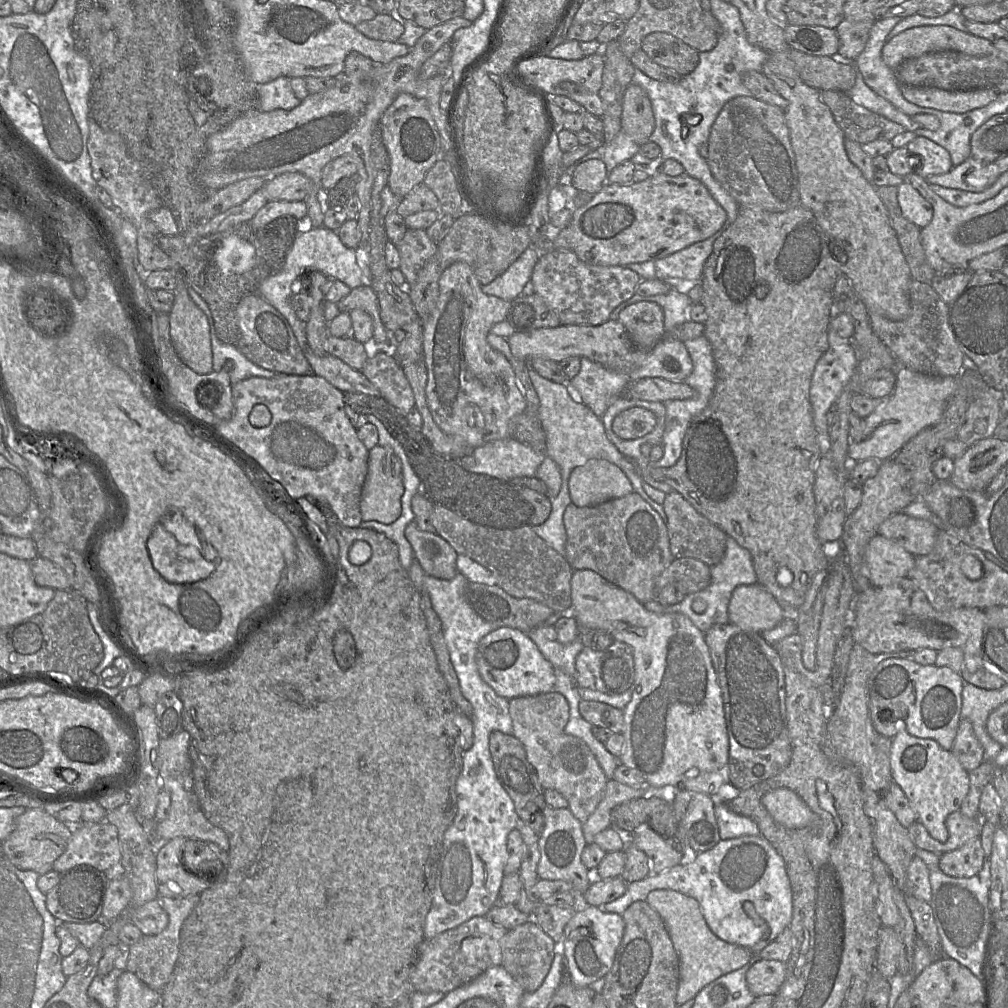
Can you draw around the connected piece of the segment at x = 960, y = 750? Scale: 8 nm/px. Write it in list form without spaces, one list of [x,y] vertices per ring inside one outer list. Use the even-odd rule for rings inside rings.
[[[960,721],[952,752],[967,772],[974,770],[984,761],[984,749],[969,721]]]

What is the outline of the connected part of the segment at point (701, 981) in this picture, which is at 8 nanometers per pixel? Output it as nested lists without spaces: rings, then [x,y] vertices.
[[[671,889],[651,891],[645,900],[662,918],[679,957],[677,1005],[682,1005],[717,978],[740,969],[753,957],[742,946],[730,944],[717,937],[709,928],[700,904],[694,898]]]

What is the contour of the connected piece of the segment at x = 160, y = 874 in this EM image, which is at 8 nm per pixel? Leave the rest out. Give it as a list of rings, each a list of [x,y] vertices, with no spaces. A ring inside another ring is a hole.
[[[176,837],[157,845],[155,878],[159,896],[182,898],[200,895],[214,885],[215,874],[204,879],[194,875],[184,863],[182,846],[189,838]]]

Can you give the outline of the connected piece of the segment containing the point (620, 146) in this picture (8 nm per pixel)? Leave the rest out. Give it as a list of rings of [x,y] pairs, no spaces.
[[[620,130],[617,136],[610,142],[596,150],[591,151],[563,171],[562,181],[571,183],[571,176],[576,167],[590,159],[602,160],[608,173],[624,161],[630,160],[639,153],[640,146],[634,142],[625,132]]]

